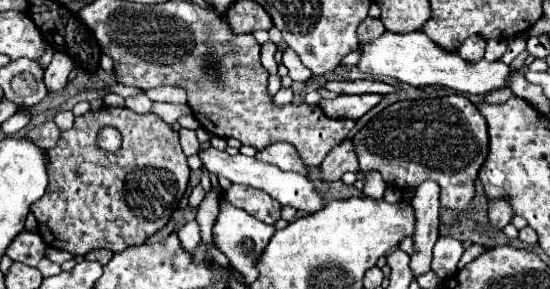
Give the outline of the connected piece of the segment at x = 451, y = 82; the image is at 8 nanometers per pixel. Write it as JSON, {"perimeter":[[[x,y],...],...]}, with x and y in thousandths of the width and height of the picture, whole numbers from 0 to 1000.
{"perimeter":[[[769,107],[738,118],[698,111],[687,138],[655,152],[655,166],[658,201],[651,215],[651,235],[658,249],[680,263],[709,263],[745,298],[807,298],[847,325],[887,325],[895,311],[916,304],[927,256],[927,228],[920,228],[913,208],[887,215],[876,201],[869,215],[847,215],[833,180],[815,180],[793,159],[793,145],[785,145]]]}

